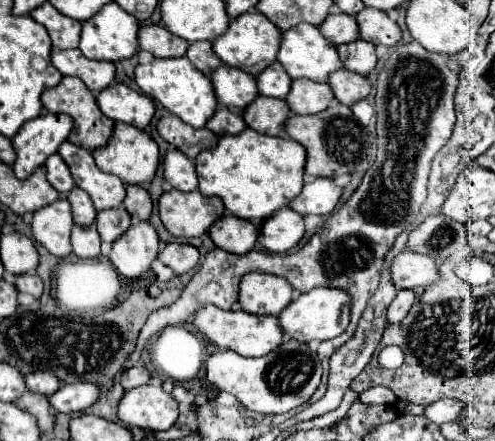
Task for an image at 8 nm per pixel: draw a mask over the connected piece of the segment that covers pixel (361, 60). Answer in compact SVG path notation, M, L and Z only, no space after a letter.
M357 39L355 43L347 43L347 45L337 45L339 49L339 57L343 57L345 69L359 73L359 75L369 75L375 65L377 65L377 55L375 55L375 45L371 45L369 41Z

